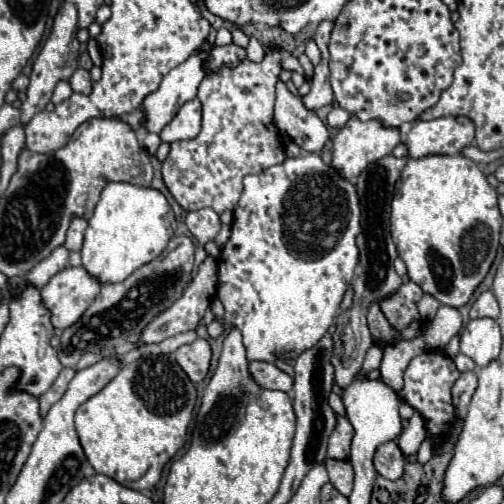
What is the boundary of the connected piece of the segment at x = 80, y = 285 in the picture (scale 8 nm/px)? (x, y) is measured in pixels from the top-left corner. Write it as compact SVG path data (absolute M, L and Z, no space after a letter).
M66 267L58 271L44 287L42 301L52 313L56 329L74 325L100 291L100 281L84 267Z

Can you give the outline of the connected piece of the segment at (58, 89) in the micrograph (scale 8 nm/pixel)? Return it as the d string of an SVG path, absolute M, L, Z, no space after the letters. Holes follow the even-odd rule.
M59 81L54 89L51 102L57 105L62 102L62 99L67 99L73 93L69 82ZM58 97L58 99L56 99Z

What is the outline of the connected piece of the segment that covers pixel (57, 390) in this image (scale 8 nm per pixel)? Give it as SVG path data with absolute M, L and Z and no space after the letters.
M66 367L60 375L58 375L58 379L54 381L54 385L40 397L40 411L42 411L42 415L46 415L46 411L52 407L52 403L56 403L64 393L66 393L66 387L68 387L68 383L70 383L70 379L74 377L74 369L70 369L70 367Z

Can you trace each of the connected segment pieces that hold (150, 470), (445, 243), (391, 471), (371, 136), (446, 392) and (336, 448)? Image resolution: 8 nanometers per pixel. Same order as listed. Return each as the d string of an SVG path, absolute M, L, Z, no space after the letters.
M146 355L124 365L100 393L80 405L74 423L96 473L122 481L120 485L128 489L144 491L160 481L164 465L184 447L194 407L196 387L174 355Z
M428 155L422 159L408 159L394 187L390 231L398 255L406 263L410 281L418 283L424 293L448 307L458 309L466 305L494 263L500 225L502 215L498 209L498 193L488 185L486 175L472 159L466 159L464 155Z
M390 441L390 443L384 443L378 447L378 451L374 455L374 467L382 477L386 477L390 481L400 479L404 473L404 465L406 465L406 457L402 455L396 441Z
M356 115L350 117L350 121L338 131L334 137L334 151L332 151L332 167L336 167L346 179L352 179L360 175L372 161L378 161L392 153L392 149L400 143L400 129L398 127L384 127L382 121L360 121Z
M430 351L426 355L414 357L406 371L404 371L404 389L398 393L402 399L406 399L408 405L412 405L416 411L422 411L422 417L426 419L426 429L428 435L434 435L442 423L450 423L450 415L454 415L454 405L452 405L452 385L456 383L460 371L456 369L454 361L444 355L442 351Z
M338 417L338 427L330 435L328 443L328 457L346 461L350 457L350 441L354 437L354 427L346 417Z

